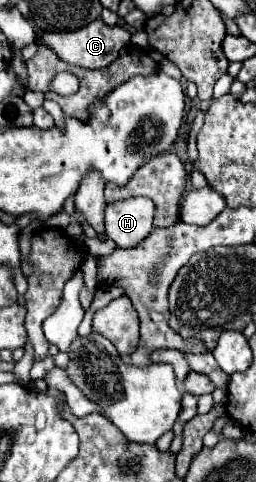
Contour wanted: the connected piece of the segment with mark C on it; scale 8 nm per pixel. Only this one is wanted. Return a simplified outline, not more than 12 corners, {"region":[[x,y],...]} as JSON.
{"region":[[103,19],[71,33],[39,33],[65,63],[99,69],[131,43]]}

